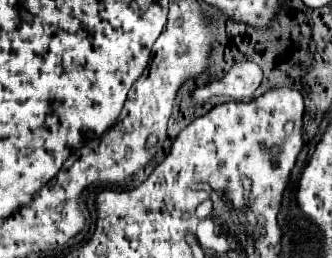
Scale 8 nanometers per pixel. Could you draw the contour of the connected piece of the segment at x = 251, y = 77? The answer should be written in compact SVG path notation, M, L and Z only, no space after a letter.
M239 62L221 80L215 80L211 84L197 88L191 94L191 98L195 104L203 104L213 96L231 96L235 100L251 98L253 92L259 88L261 78L263 78L263 72L255 62Z

